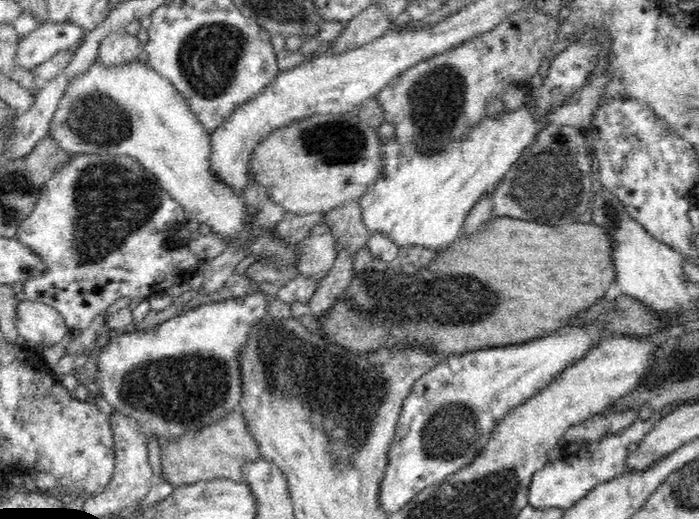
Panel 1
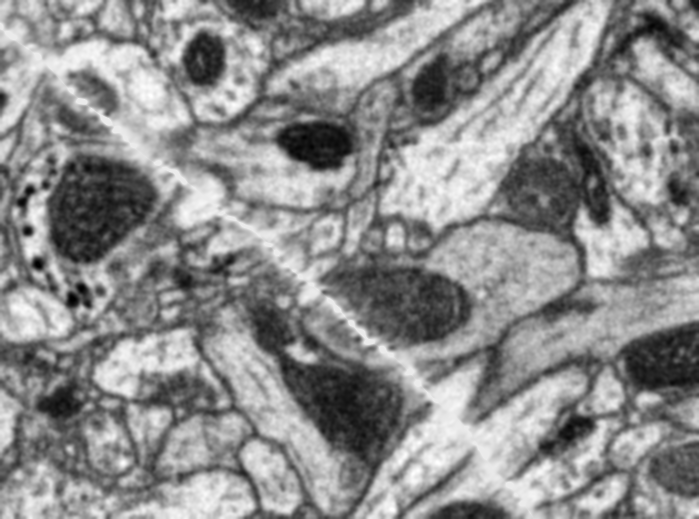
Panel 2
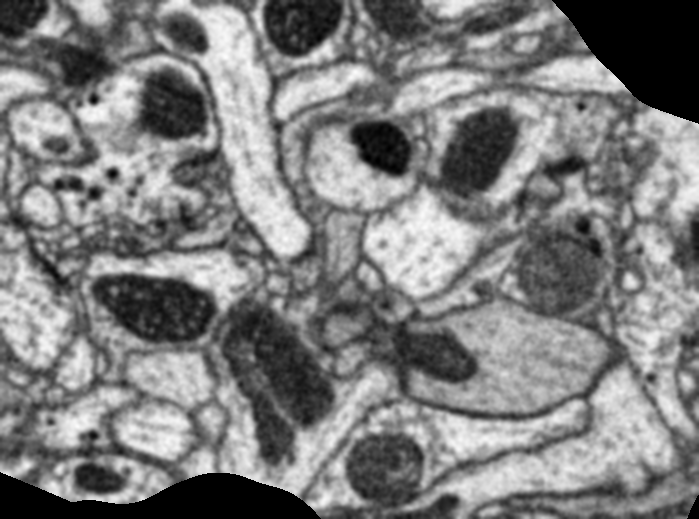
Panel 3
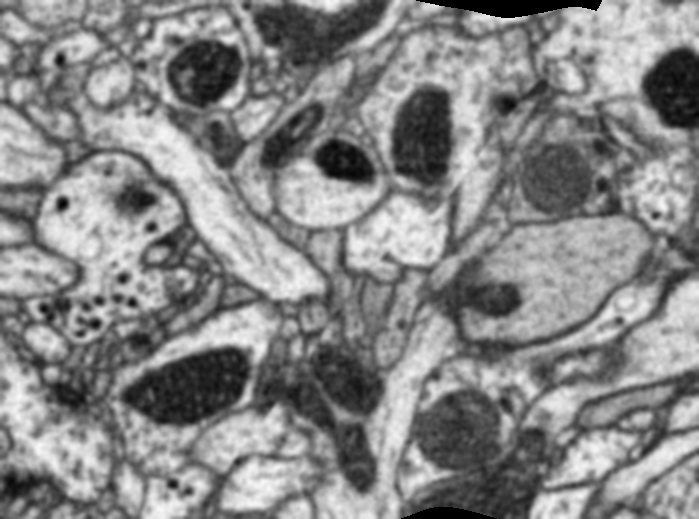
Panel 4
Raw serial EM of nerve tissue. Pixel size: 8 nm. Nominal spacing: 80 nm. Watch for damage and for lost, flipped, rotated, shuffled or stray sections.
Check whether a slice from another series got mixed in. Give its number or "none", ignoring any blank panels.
none

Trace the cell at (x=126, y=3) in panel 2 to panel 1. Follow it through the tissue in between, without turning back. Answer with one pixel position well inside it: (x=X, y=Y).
(x=117, y=47)

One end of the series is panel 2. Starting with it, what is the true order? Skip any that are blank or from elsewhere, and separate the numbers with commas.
2, 1, 3, 4

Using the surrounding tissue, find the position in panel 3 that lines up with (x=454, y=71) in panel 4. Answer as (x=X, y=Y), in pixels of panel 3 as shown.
(x=526, y=113)

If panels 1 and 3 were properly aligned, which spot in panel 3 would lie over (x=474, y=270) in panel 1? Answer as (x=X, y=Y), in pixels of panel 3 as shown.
(x=454, y=333)

